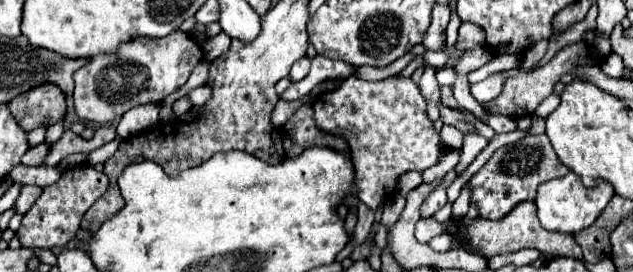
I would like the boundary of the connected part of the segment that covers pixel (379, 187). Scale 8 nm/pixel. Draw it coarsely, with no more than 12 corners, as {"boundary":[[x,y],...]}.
{"boundary":[[348,77],[314,105],[346,139],[358,199],[440,161],[418,85]]}

